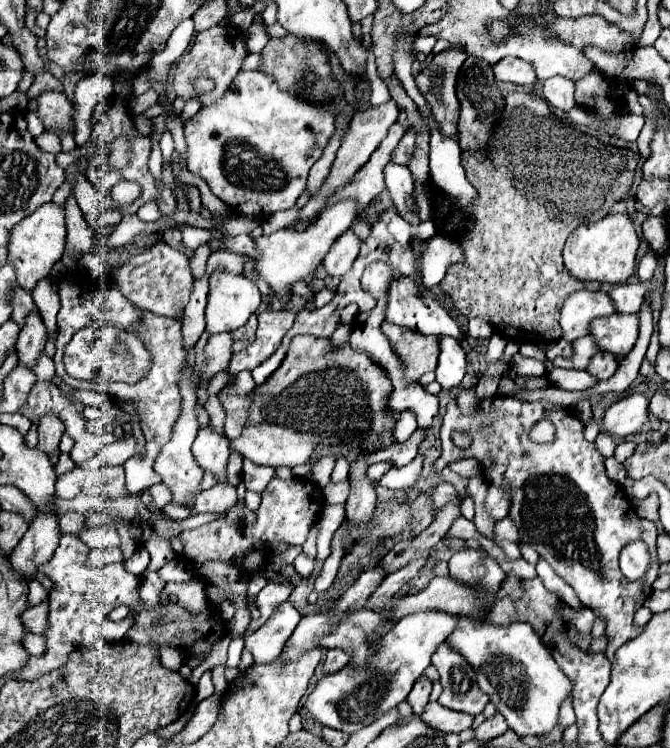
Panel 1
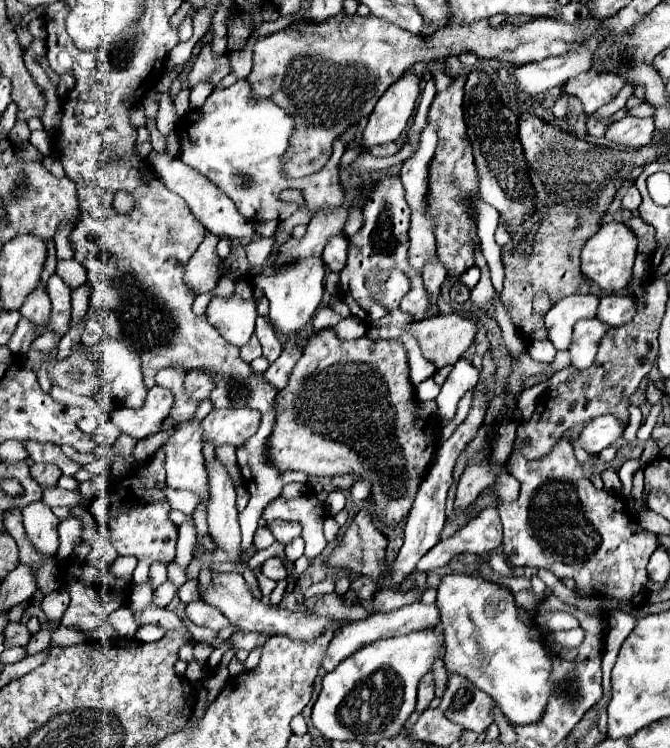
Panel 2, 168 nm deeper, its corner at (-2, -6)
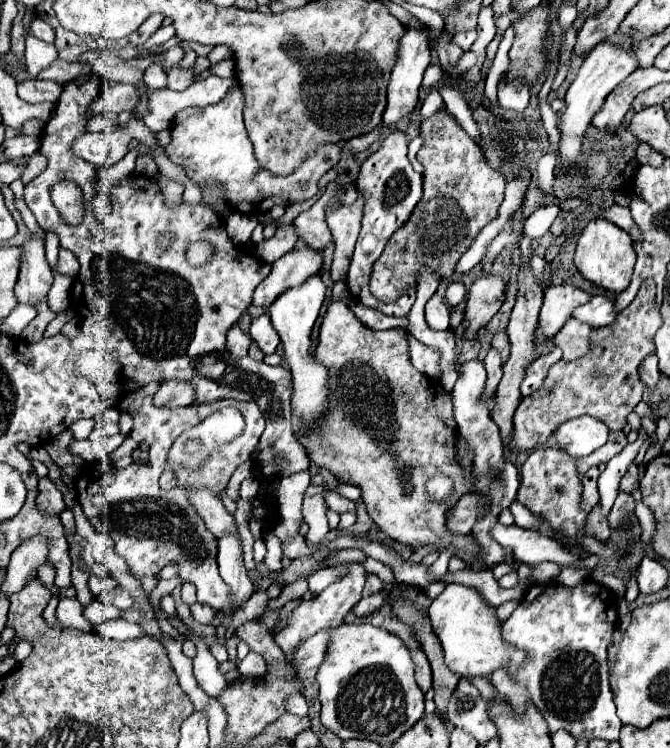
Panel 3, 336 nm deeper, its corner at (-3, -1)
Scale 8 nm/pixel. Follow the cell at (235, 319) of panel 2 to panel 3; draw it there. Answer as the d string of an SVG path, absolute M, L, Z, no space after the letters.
M235 323L229 333L227 333L227 349L233 353L233 355L245 355L247 349L251 345L251 337L249 333L245 333L239 323Z

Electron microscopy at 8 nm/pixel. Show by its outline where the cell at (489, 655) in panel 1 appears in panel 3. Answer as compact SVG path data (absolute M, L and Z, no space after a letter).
M449 583L443 593L431 603L429 611L431 615L431 625L435 627L435 633L441 641L441 647L445 651L445 663L447 667L461 675L461 677L491 677L497 669L505 667L509 675L515 675L517 669L527 661L527 653L511 643L507 643L501 635L501 629L503 629L503 623L497 619L497 613L495 613L495 607L489 605L483 595L475 589L475 587L467 587L467 585L459 585L459 583Z

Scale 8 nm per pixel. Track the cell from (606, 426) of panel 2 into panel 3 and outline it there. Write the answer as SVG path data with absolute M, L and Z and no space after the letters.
M589 415L569 419L555 431L557 445L573 457L591 455L593 451L607 443L607 435L609 435L607 425L601 419Z

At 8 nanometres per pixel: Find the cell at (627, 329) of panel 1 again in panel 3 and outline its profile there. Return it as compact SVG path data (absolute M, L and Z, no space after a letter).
M569 319L567 325L555 335L553 343L563 349L563 359L575 361L581 359L591 349L591 331L593 327L589 323L583 323L579 319Z

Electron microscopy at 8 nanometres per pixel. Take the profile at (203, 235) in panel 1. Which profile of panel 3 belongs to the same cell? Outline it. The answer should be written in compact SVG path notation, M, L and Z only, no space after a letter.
M233 211L227 219L225 219L225 227L227 227L227 235L231 241L235 241L237 245L243 245L249 241L251 231L257 227L257 219L253 215L243 215Z

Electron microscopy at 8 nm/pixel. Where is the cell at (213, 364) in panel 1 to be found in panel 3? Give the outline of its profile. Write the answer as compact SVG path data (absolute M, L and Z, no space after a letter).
M165 381L161 383L153 403L157 407L187 407L195 403L195 387L189 381Z

